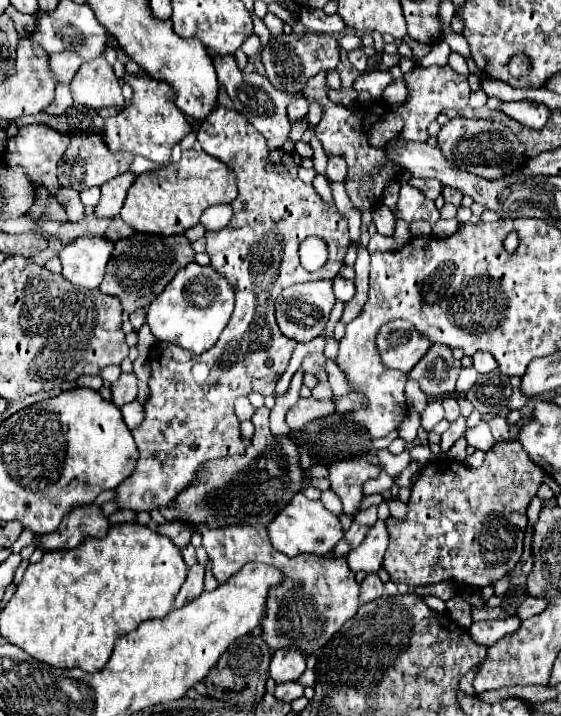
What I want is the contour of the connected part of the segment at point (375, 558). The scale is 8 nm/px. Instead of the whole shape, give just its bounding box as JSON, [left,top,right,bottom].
[346,520,390,572]

